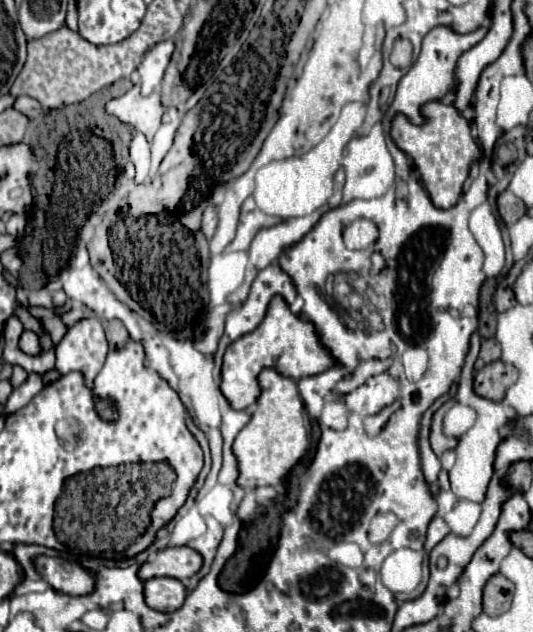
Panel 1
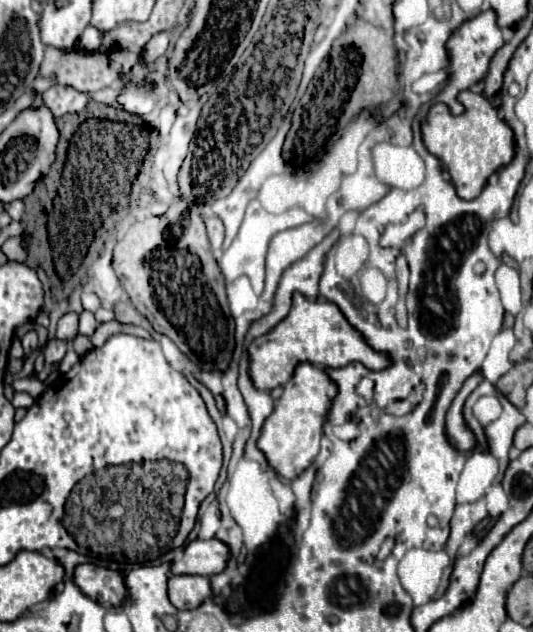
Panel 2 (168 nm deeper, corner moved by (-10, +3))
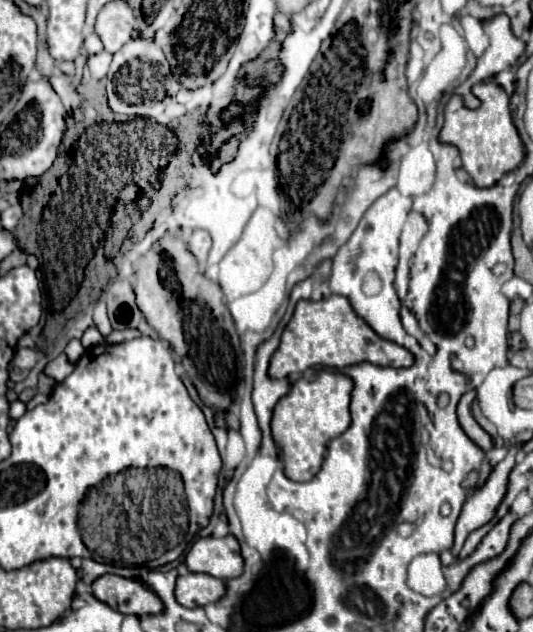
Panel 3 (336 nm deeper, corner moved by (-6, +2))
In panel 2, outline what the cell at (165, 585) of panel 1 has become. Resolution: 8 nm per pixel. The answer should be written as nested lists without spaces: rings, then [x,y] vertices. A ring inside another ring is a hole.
[[[171,576],[167,592],[175,608],[195,610],[207,596],[211,596],[211,586],[205,576]]]

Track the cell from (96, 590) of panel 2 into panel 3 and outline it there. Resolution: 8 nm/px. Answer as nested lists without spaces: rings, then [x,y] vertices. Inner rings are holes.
[[[103,575],[93,583],[93,595],[125,615],[153,615],[163,611],[163,601],[145,583],[119,575]]]

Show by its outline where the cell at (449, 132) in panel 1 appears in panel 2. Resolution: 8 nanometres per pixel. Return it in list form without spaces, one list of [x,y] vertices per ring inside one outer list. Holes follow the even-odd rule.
[[[465,90],[459,92],[457,100],[465,106],[465,112],[461,116],[451,116],[445,104],[431,106],[427,116],[421,120],[421,138],[425,148],[433,156],[437,156],[451,174],[451,182],[457,190],[457,196],[463,200],[473,200],[483,190],[487,178],[511,160],[513,132],[499,118],[497,110],[483,94]]]

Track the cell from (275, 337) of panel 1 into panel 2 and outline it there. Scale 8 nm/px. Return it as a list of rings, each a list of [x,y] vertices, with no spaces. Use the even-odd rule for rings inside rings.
[[[295,292],[289,314],[267,334],[255,338],[249,344],[249,376],[257,390],[273,390],[283,386],[299,362],[311,362],[313,366],[343,368],[351,362],[361,362],[369,370],[383,370],[389,360],[385,354],[371,350],[365,340],[355,332],[345,316],[331,302],[313,302]]]

